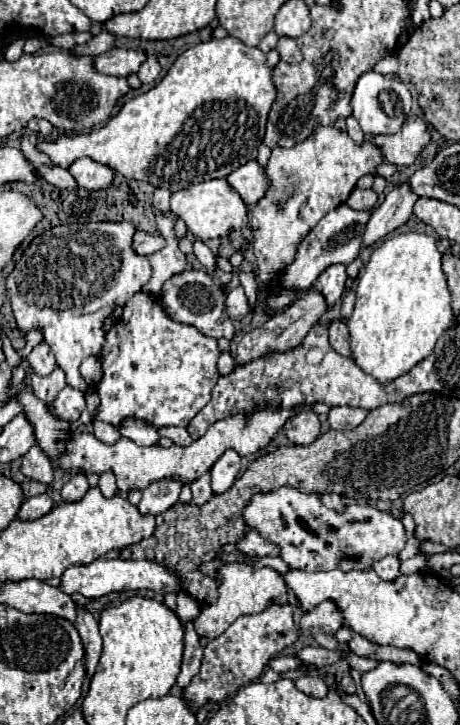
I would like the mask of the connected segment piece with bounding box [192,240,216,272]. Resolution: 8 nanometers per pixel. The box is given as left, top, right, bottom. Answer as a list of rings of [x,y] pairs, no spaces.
[[[194,240],[194,242],[192,242],[192,248],[194,248],[196,258],[208,268],[208,272],[214,272],[214,268],[216,268],[216,260],[214,260],[214,254],[210,252],[210,248],[208,248],[202,240]]]

